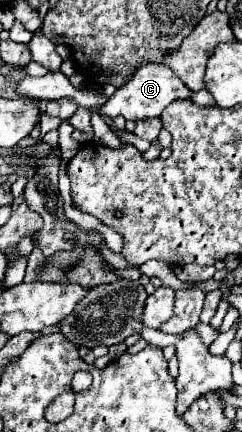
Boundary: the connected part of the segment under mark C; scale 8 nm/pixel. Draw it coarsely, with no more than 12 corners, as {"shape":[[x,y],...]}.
{"shape":[[146,63],[100,109],[110,119],[160,117],[192,91]]}

